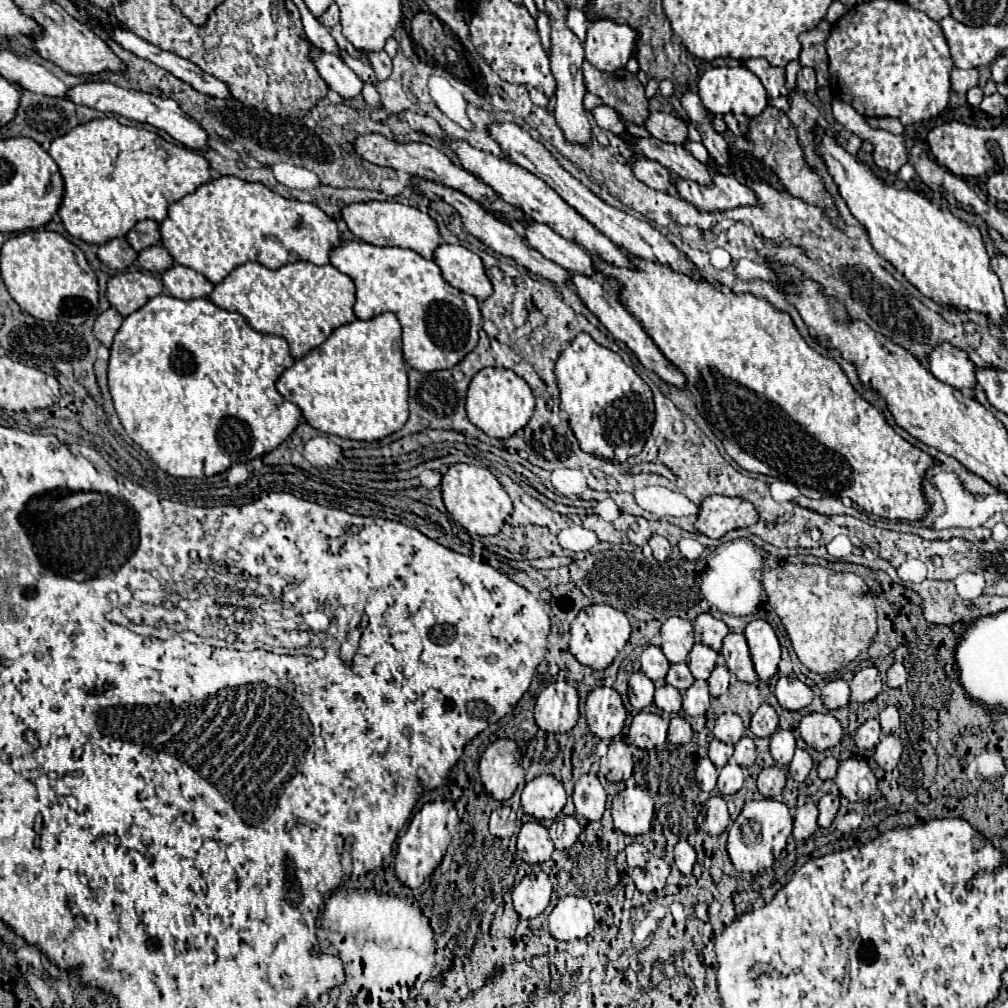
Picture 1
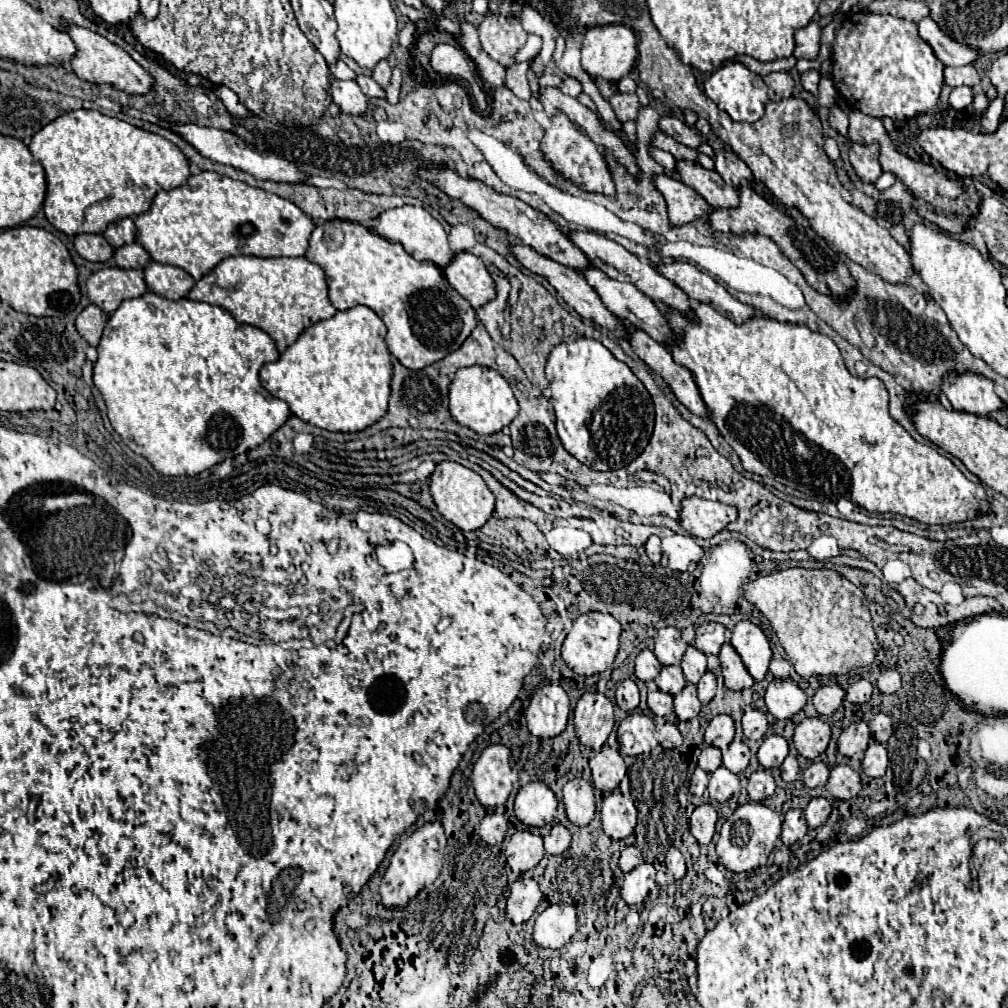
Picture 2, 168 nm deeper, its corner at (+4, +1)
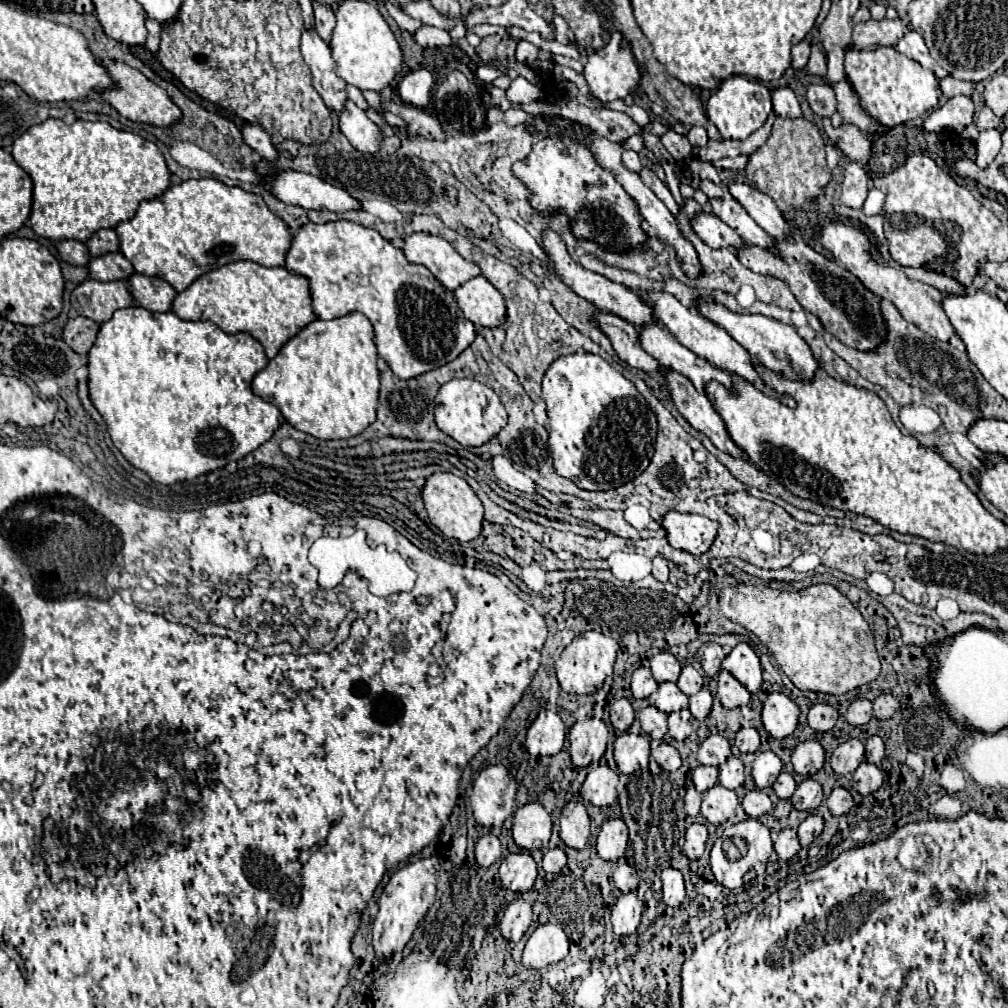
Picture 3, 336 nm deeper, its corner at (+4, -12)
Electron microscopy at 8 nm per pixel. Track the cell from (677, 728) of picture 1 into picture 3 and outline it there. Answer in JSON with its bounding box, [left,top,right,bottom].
[652,742,682,772]

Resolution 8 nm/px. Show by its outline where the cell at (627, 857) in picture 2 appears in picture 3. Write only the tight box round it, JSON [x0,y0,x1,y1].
[614,862,640,894]

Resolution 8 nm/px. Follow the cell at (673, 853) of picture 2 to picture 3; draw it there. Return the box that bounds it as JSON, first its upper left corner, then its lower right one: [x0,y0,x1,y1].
[660,868,686,906]

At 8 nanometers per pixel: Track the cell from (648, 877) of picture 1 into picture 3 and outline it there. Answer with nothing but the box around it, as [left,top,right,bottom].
[612,892,642,936]

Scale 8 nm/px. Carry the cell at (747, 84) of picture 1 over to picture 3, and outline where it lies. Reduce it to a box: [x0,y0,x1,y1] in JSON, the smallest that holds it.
[706,76,772,140]

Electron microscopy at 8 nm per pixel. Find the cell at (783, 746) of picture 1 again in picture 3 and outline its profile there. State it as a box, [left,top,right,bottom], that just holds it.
[752,750,782,788]

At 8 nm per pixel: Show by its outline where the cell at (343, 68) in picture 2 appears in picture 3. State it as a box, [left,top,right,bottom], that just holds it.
[346,86,370,110]

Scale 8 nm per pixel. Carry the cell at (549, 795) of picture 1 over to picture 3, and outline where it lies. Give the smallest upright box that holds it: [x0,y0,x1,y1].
[512,802,552,850]

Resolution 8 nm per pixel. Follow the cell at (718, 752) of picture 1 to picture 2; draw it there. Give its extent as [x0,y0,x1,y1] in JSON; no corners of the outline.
[698,745,722,773]

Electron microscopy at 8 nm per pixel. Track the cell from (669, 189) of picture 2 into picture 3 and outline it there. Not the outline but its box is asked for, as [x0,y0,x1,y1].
[692,214,744,248]

